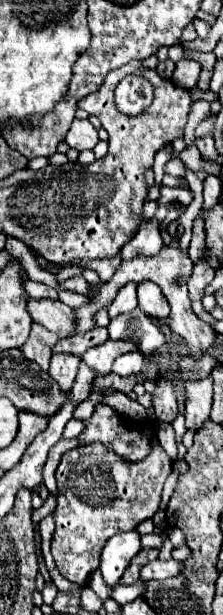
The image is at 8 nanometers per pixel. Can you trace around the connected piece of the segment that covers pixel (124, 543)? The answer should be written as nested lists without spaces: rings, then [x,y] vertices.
[[[137,531],[119,533],[105,543],[99,569],[109,587],[117,585],[117,581],[121,579],[129,561],[135,557],[135,553],[139,549],[141,549],[141,533],[137,533]]]

